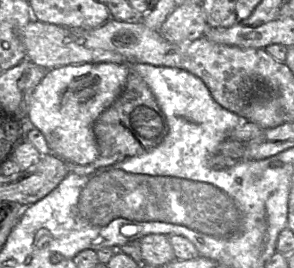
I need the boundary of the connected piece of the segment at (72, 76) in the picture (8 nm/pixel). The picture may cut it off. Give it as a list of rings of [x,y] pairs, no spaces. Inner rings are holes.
[[[114,62],[72,64],[48,69],[30,99],[28,123],[42,132],[52,154],[66,163],[88,165],[98,156],[93,123],[121,94],[129,74],[130,66],[127,63]]]

